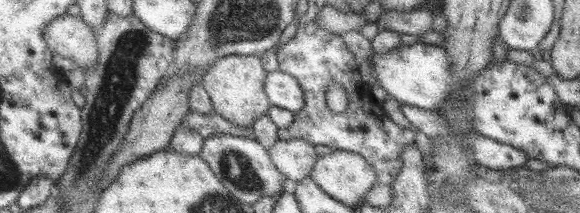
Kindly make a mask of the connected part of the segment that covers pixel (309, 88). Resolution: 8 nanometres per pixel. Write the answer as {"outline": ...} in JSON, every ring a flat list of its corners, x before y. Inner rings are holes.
{"outline":[[301,21,295,35,275,52,278,69,295,78,304,95,303,106,294,112,294,122,287,128,278,129,278,138,301,139,313,146,322,144,331,150,354,152,373,167,378,184,391,184,401,168,402,148,415,145,415,130,401,128,385,115,382,105,370,94,371,86,361,79,357,64,341,37,319,28,313,21],[330,82,339,83,347,94,346,109,339,114,333,114,325,104,326,86]]}

